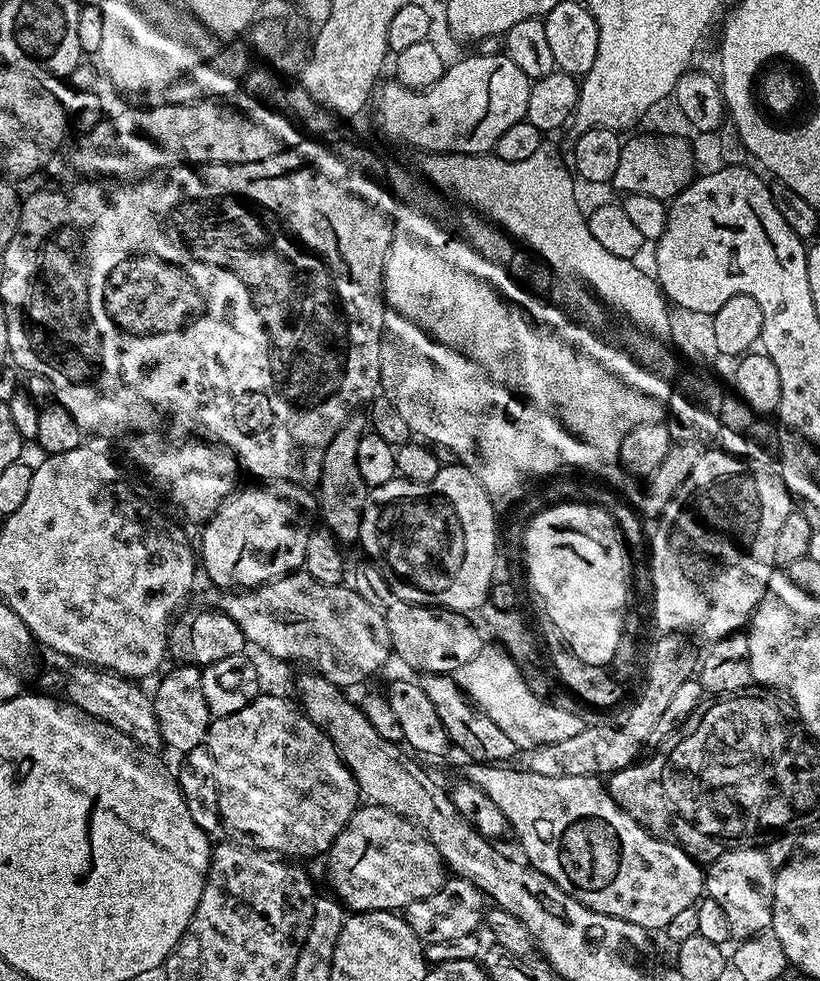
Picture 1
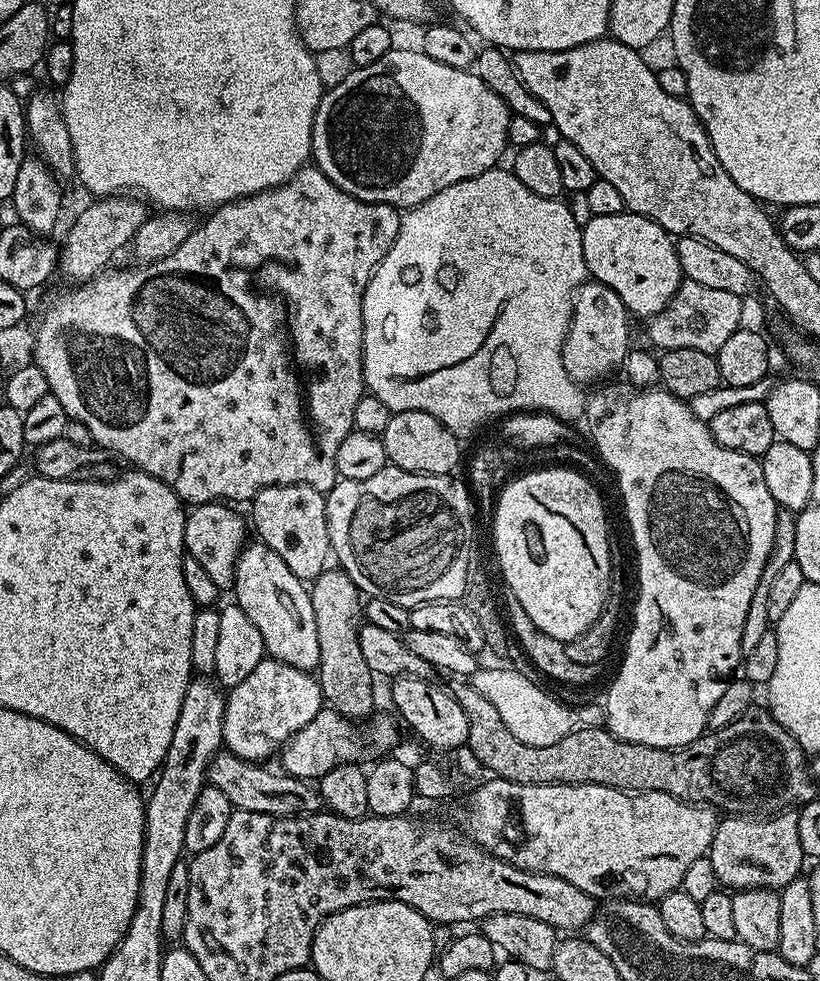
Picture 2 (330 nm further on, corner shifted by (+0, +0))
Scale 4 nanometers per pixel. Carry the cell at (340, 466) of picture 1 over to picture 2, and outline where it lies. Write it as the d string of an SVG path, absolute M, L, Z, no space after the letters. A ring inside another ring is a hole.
M336 566L325 568L317 580L311 581L310 591L314 623L318 625L318 679L325 705L349 718L357 718L363 712L371 713L374 673L370 666L366 666L362 646L358 643L362 623L362 593L355 582Z

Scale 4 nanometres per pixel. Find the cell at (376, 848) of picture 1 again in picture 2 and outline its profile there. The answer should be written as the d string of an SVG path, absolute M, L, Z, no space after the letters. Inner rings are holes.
M488 778L485 784L480 784L476 788L476 801L473 802L472 809L468 812L466 835L477 846L486 849L489 854L500 860L510 862L522 870L562 878L566 882L570 882L570 886L578 886L578 890L591 896L659 902L666 894L680 888L682 878L686 875L686 866L690 866L696 859L708 854L708 848L712 845L712 839L716 833L717 823L717 813L711 807L703 804L690 804L686 800L679 800L665 792L626 792L623 788L611 788L601 784L519 784L499 778Z

